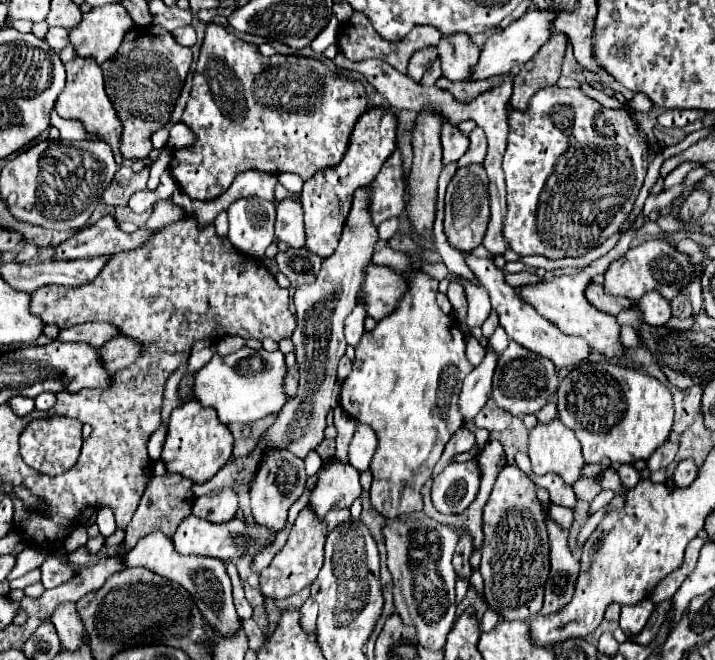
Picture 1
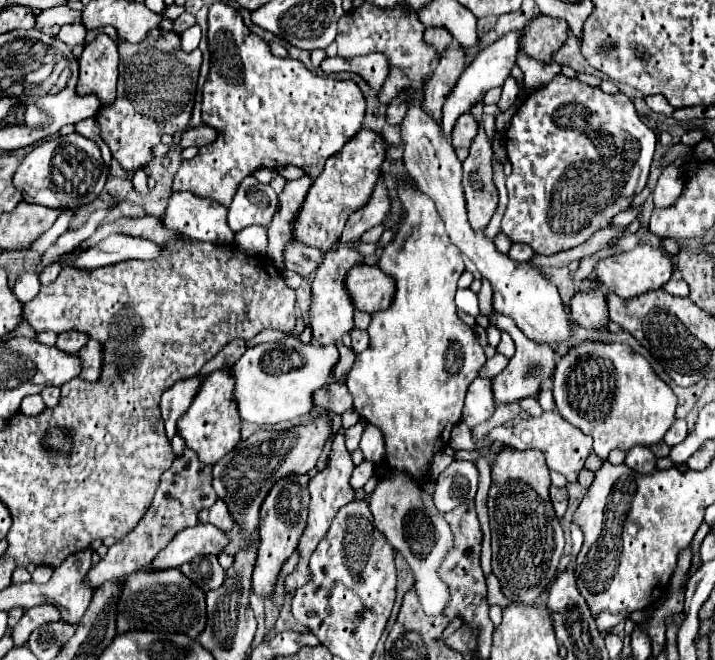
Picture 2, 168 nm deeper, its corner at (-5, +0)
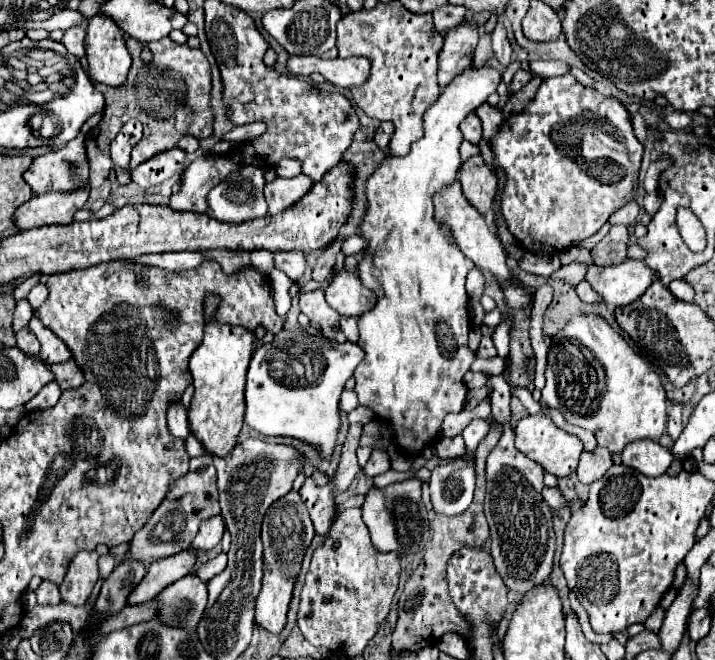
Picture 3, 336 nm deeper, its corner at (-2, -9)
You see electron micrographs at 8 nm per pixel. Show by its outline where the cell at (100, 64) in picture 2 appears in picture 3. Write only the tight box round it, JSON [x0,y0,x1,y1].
[85,14,131,86]

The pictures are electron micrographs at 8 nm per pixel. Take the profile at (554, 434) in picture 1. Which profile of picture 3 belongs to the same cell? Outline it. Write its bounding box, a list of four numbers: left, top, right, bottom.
[515,414,583,476]

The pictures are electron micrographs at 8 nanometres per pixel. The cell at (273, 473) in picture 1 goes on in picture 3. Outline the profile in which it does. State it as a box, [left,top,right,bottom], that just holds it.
[255,492,315,634]

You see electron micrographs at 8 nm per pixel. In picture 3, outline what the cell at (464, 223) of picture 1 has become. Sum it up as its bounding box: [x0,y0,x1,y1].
[459,156,497,214]

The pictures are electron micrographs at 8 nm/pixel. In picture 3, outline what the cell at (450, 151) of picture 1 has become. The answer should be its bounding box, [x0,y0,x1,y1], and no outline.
[461,112,481,144]

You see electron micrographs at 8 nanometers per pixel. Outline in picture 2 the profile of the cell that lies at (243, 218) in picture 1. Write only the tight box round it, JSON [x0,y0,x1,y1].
[228,175,278,233]

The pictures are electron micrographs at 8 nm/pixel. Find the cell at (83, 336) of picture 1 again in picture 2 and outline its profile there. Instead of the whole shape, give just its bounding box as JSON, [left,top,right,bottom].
[56,331,90,353]

